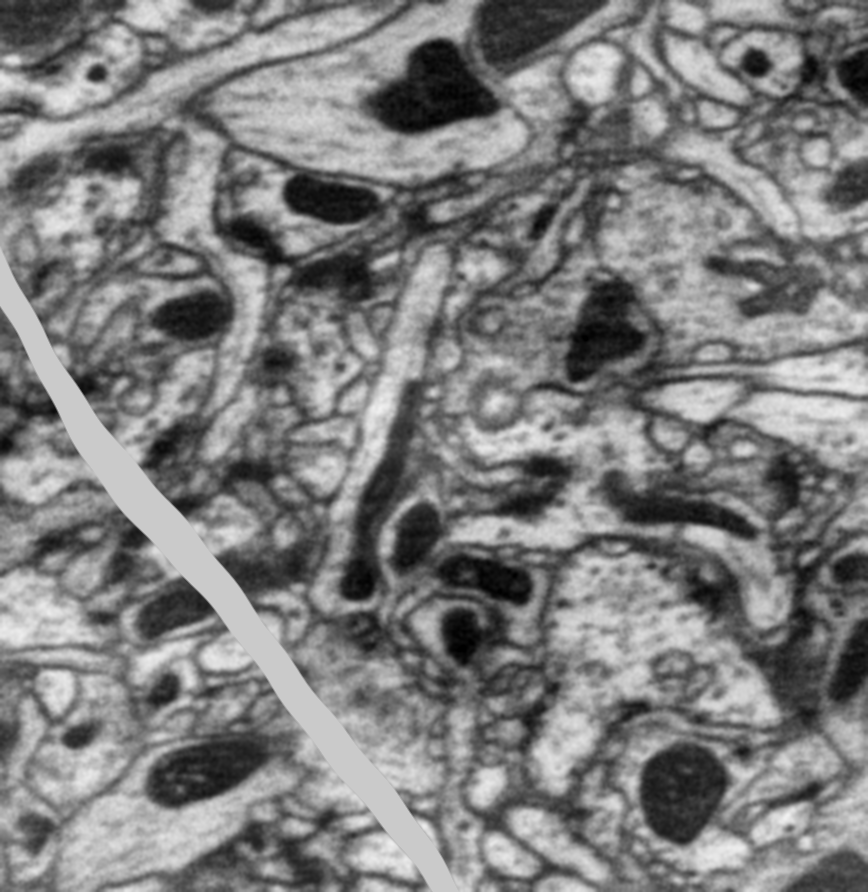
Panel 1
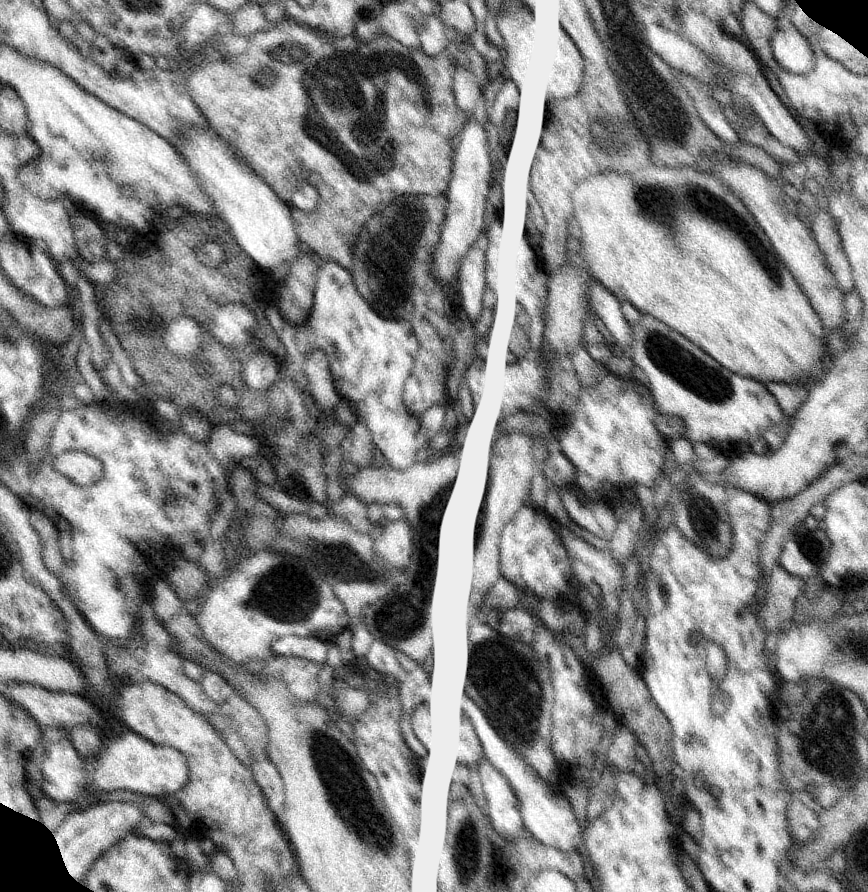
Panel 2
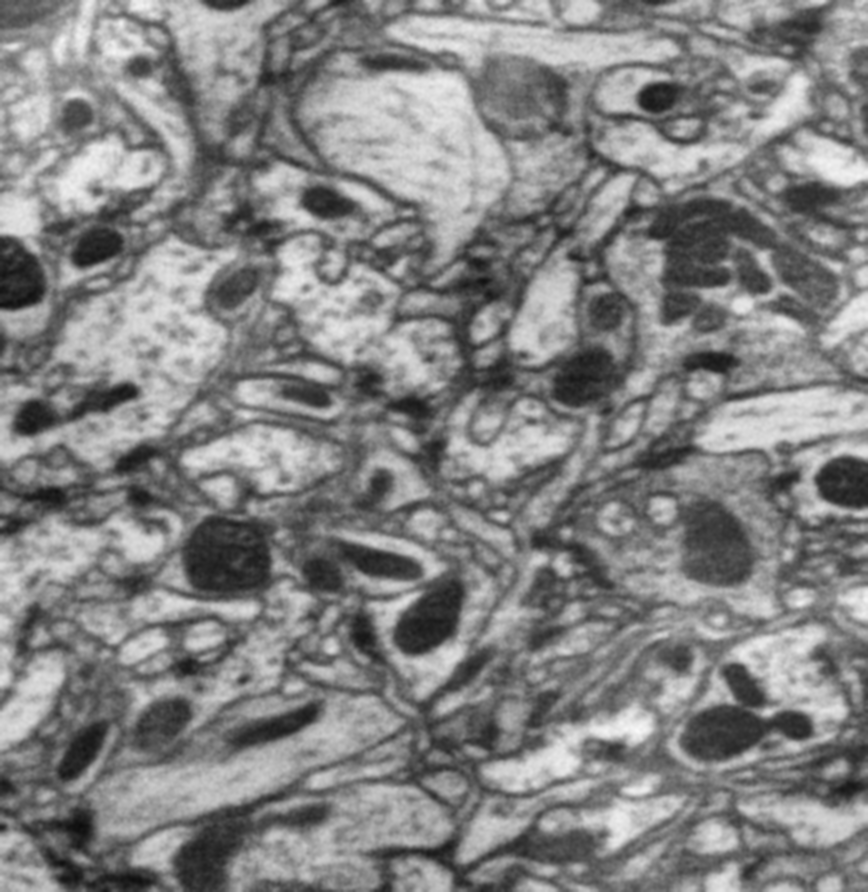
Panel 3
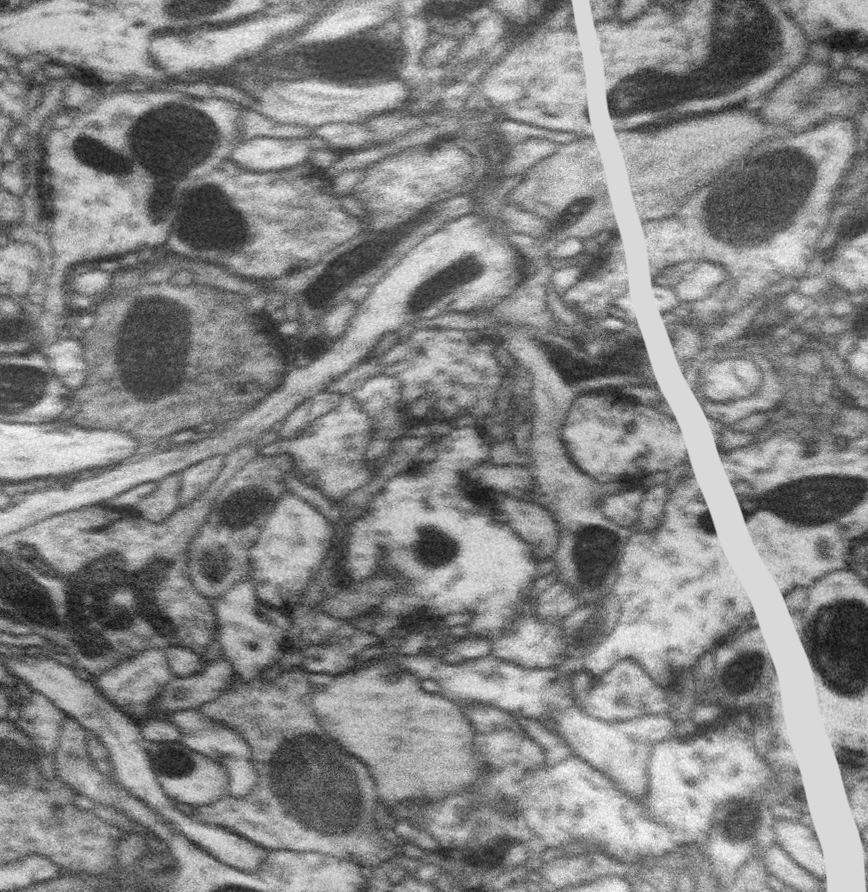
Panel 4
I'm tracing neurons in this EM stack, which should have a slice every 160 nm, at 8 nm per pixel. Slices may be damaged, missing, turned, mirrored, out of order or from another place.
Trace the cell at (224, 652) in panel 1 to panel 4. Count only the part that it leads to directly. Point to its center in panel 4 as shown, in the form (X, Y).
(693, 287)

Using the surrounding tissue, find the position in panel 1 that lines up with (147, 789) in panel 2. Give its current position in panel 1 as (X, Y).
(401, 889)

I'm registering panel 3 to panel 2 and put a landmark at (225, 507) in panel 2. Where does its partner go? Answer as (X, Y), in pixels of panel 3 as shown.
(537, 615)

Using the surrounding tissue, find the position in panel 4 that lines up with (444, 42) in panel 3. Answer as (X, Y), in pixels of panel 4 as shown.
(382, 847)

